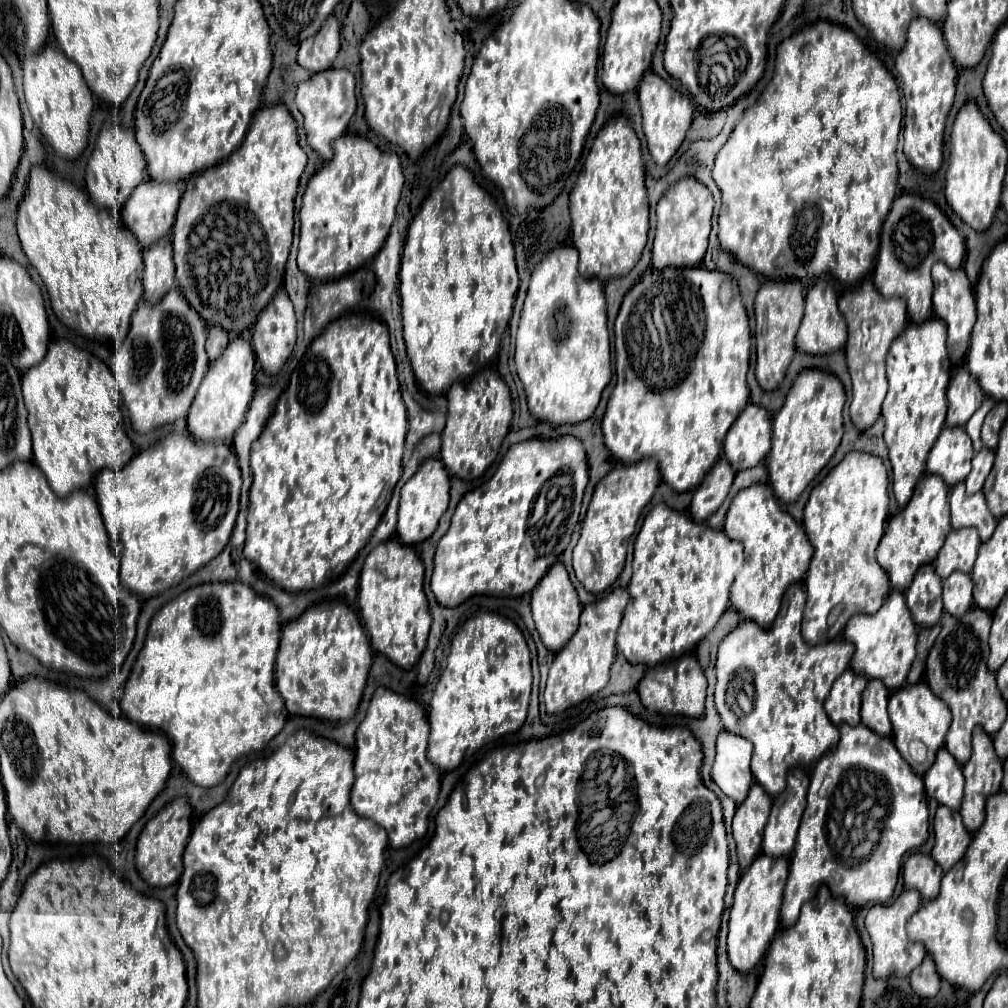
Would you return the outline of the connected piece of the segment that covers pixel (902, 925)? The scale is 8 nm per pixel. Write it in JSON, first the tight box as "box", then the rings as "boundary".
{"box":[866,889,926,977],"boundary":[[[904,889],[900,897],[892,905],[874,905],[870,907],[866,915],[866,929],[870,933],[872,945],[874,945],[874,977],[888,977],[888,975],[898,975],[898,977],[908,977],[914,967],[918,967],[926,955],[926,949],[922,943],[912,943],[906,933],[906,921],[916,913],[920,907],[922,899],[918,891]]]}

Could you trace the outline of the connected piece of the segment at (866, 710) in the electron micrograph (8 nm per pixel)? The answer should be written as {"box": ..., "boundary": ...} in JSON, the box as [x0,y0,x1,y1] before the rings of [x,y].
{"box":[862,679,892,735],"boundary":[[[870,679],[862,695],[862,723],[880,735],[892,733],[892,724],[886,709],[889,695],[890,691],[884,687],[884,683],[880,683],[880,679]]]}

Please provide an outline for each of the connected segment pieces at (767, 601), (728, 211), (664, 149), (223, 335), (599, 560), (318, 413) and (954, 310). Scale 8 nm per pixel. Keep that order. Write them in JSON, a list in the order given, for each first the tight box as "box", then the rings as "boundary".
[{"box":[724,483,812,627],"boundary":[[[756,483],[756,487],[748,487],[748,491],[740,491],[740,495],[732,499],[724,531],[730,539],[744,543],[746,555],[730,591],[730,605],[746,619],[756,621],[760,627],[768,627],[780,609],[786,587],[804,579],[812,557],[812,545],[808,543],[804,529],[778,505],[772,487],[766,483]]]},{"box":[714,21,902,287],"boundary":[[[816,21],[802,31],[794,33],[792,37],[784,39],[776,49],[776,67],[770,83],[764,87],[760,99],[744,111],[740,123],[736,123],[730,139],[716,155],[714,163],[714,179],[718,189],[722,191],[722,209],[718,217],[718,239],[720,245],[726,247],[740,263],[748,265],[756,273],[762,273],[768,279],[790,279],[798,277],[806,281],[806,275],[820,277],[822,273],[832,275],[834,279],[842,281],[848,287],[858,285],[874,267],[878,245],[880,245],[880,227],[892,207],[896,197],[896,181],[898,181],[898,165],[896,165],[896,145],[902,121],[902,107],[900,107],[900,89],[892,73],[876,59],[866,45],[846,27],[830,21]]]},{"box":[638,69,694,167],"boundary":[[[652,69],[644,73],[644,79],[638,87],[638,99],[642,109],[642,127],[646,135],[646,143],[650,149],[650,155],[658,167],[664,167],[670,157],[676,153],[680,143],[684,141],[684,135],[692,123],[694,117],[694,105],[688,97],[682,97],[674,87],[670,87],[660,75],[656,75]]]},{"box":[206,327,230,361],"boundary":[[[208,327],[208,341],[206,341],[206,351],[210,361],[218,359],[222,355],[222,351],[226,349],[230,341],[230,335],[226,331],[220,331],[220,327]]]},{"box":[574,459,660,593],"boundary":[[[642,459],[640,463],[614,467],[596,485],[596,491],[588,505],[588,513],[582,521],[582,535],[574,547],[574,573],[578,581],[586,587],[586,591],[602,593],[622,573],[628,549],[626,543],[634,533],[640,511],[652,499],[658,483],[660,483],[660,471],[656,467],[656,479],[654,479],[654,459]]]},{"box":[244,315,408,591],"boundary":[[[344,315],[332,321],[308,347],[300,365],[290,375],[290,383],[280,395],[272,417],[268,419],[260,439],[252,445],[252,487],[250,487],[250,507],[248,507],[248,525],[246,525],[246,543],[244,543],[244,557],[258,565],[258,569],[272,579],[284,591],[304,591],[324,585],[332,579],[338,579],[344,569],[354,561],[358,551],[368,543],[374,527],[378,525],[382,513],[388,507],[392,497],[392,489],[402,475],[402,453],[404,453],[404,439],[408,431],[406,407],[400,393],[396,361],[390,349],[388,327],[376,317],[370,315]]]},{"box":[932,263,976,363],"boundary":[[[936,263],[936,267],[932,267],[932,281],[934,281],[934,297],[932,297],[934,315],[940,317],[942,321],[946,321],[948,355],[954,363],[960,363],[966,355],[968,345],[970,345],[970,331],[974,327],[974,321],[976,321],[976,303],[974,303],[974,291],[972,291],[970,279],[968,279],[964,267],[950,269],[944,263]]]}]

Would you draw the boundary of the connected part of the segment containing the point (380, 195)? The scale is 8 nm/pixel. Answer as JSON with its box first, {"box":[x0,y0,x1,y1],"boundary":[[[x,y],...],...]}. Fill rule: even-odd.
{"box":[298,133,404,281],"boundary":[[[346,133],[332,151],[332,159],[308,179],[300,209],[298,267],[320,281],[352,273],[380,251],[404,187],[398,155],[380,151],[372,141]]]}

